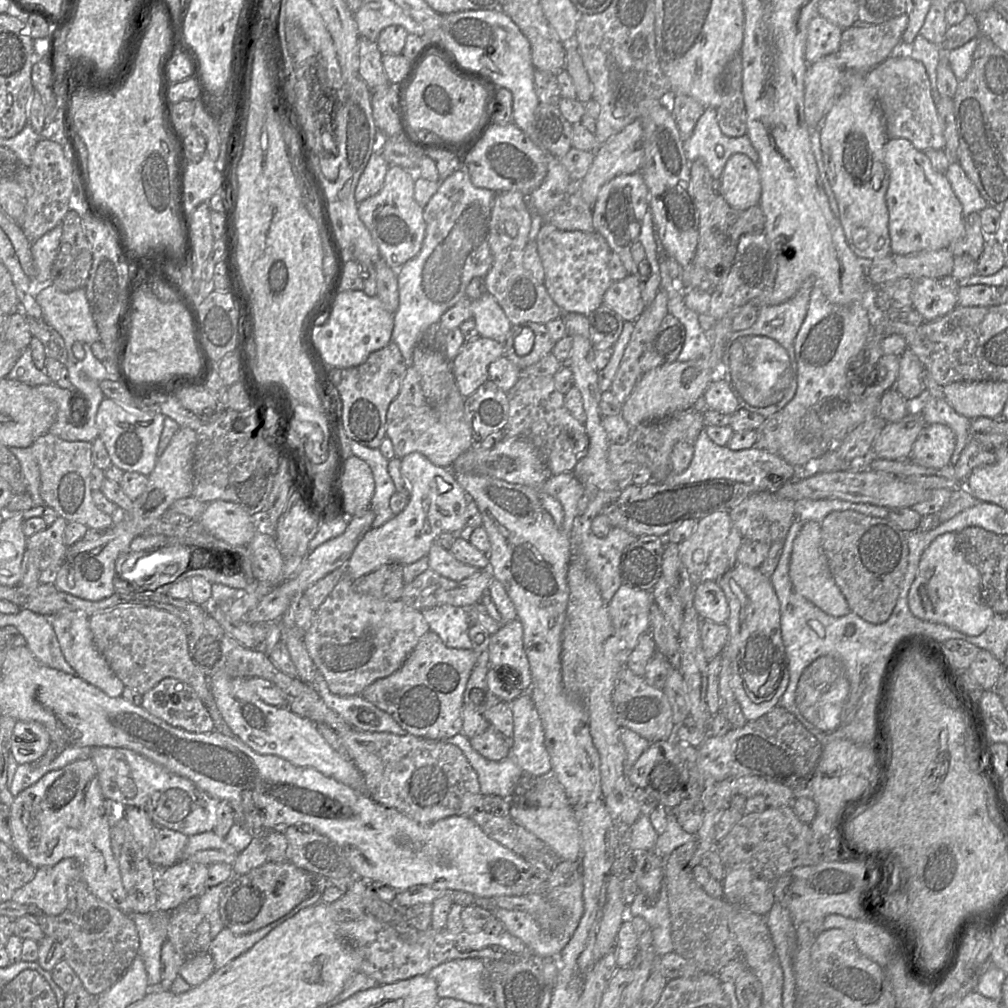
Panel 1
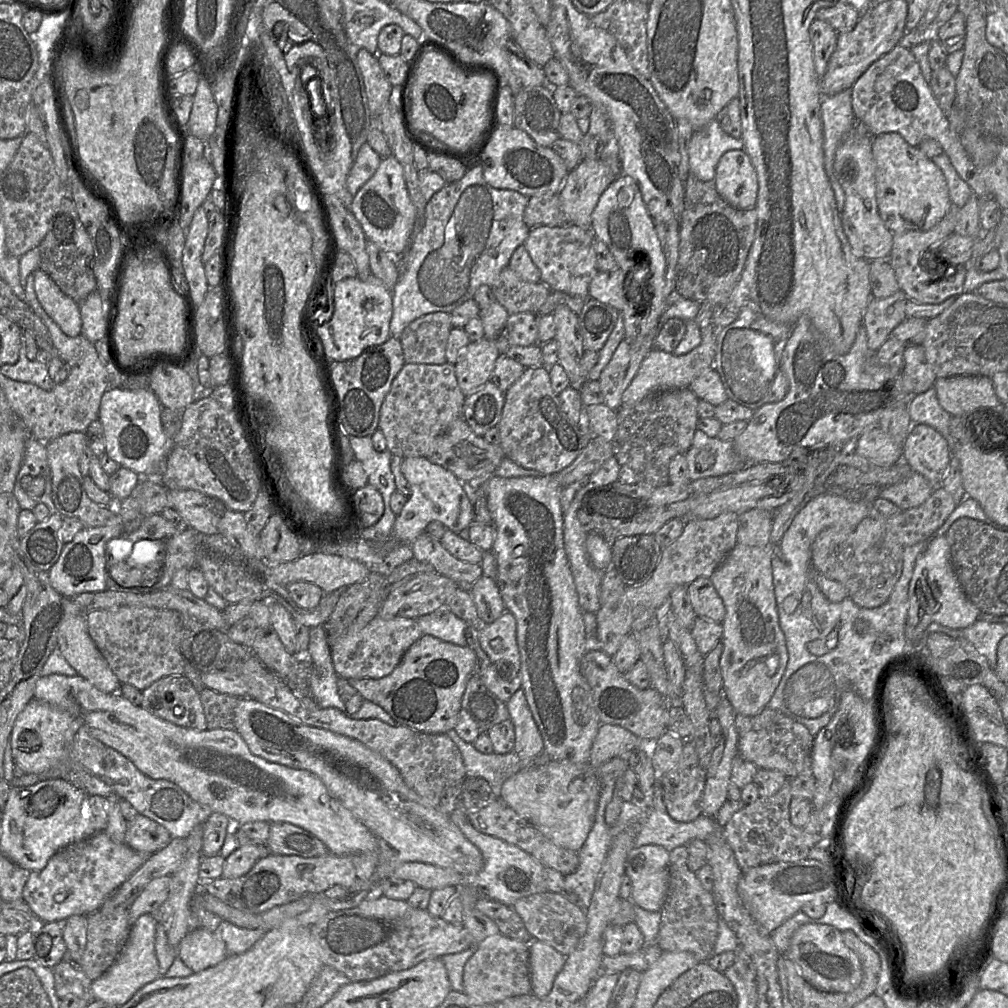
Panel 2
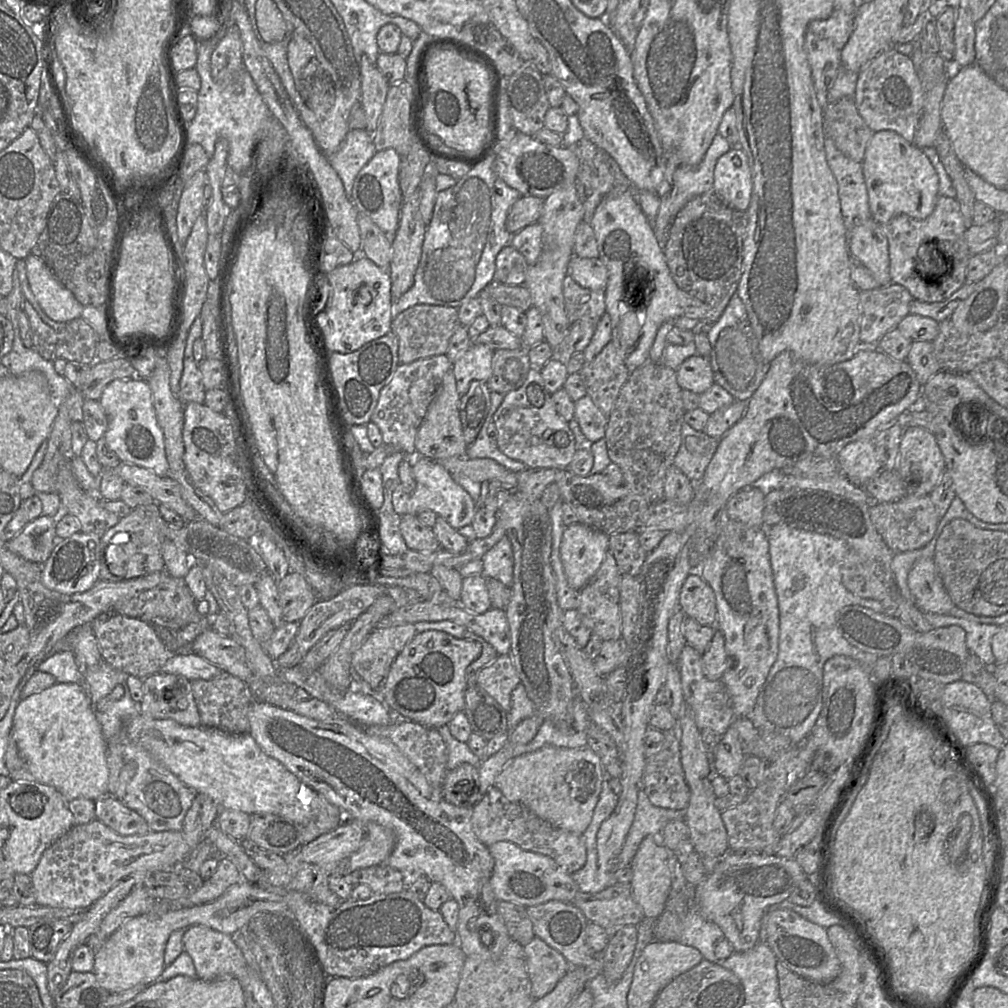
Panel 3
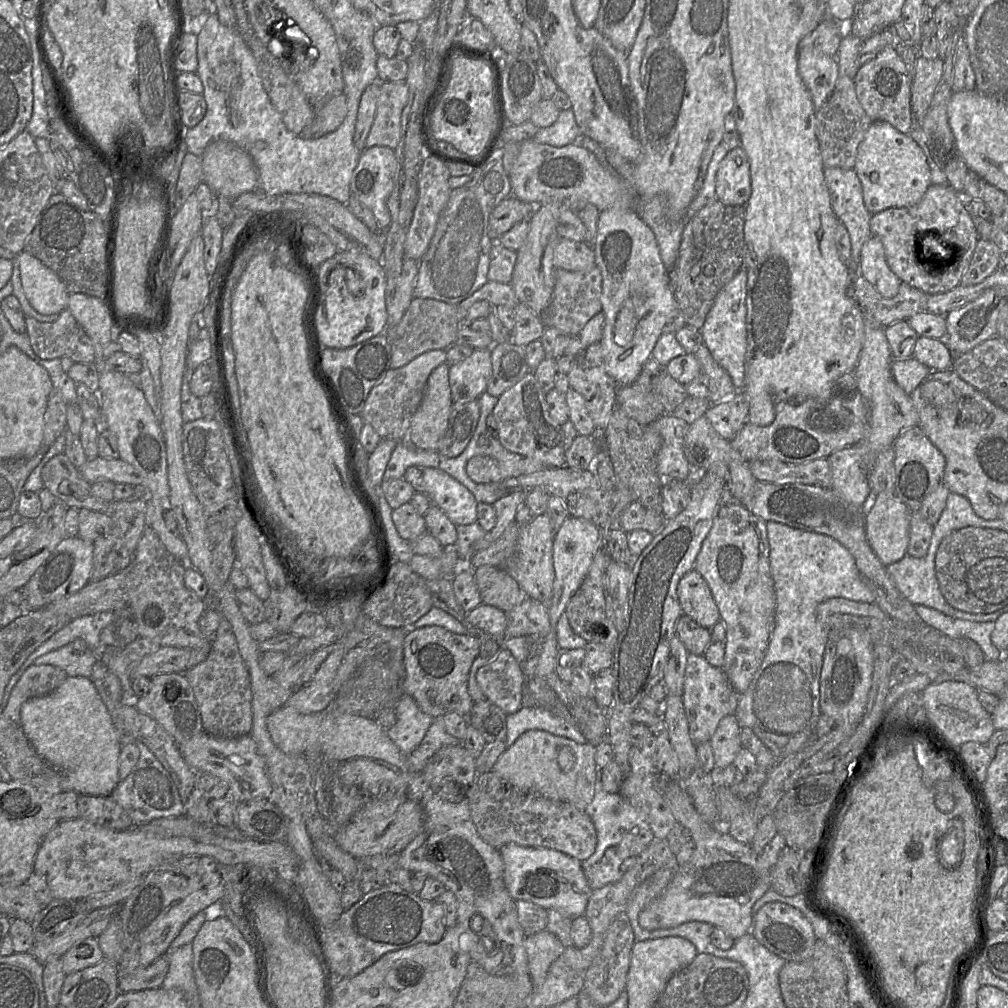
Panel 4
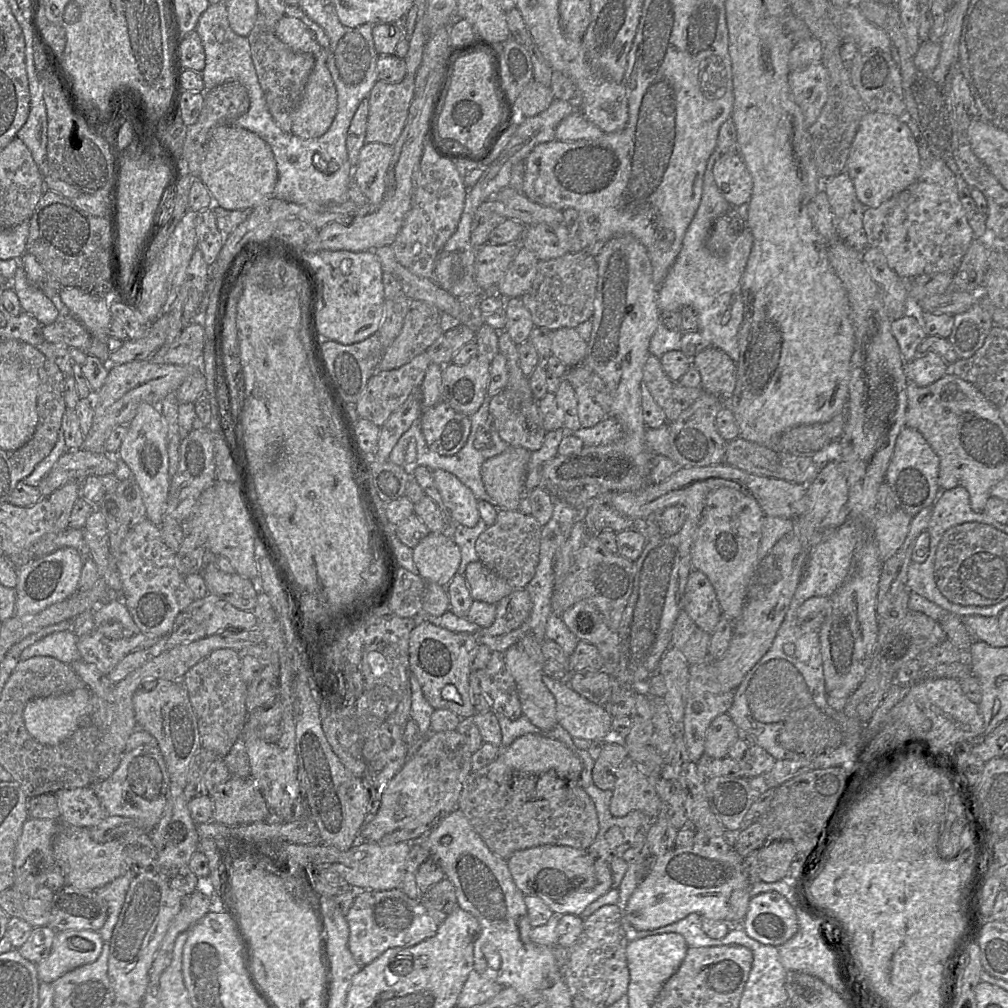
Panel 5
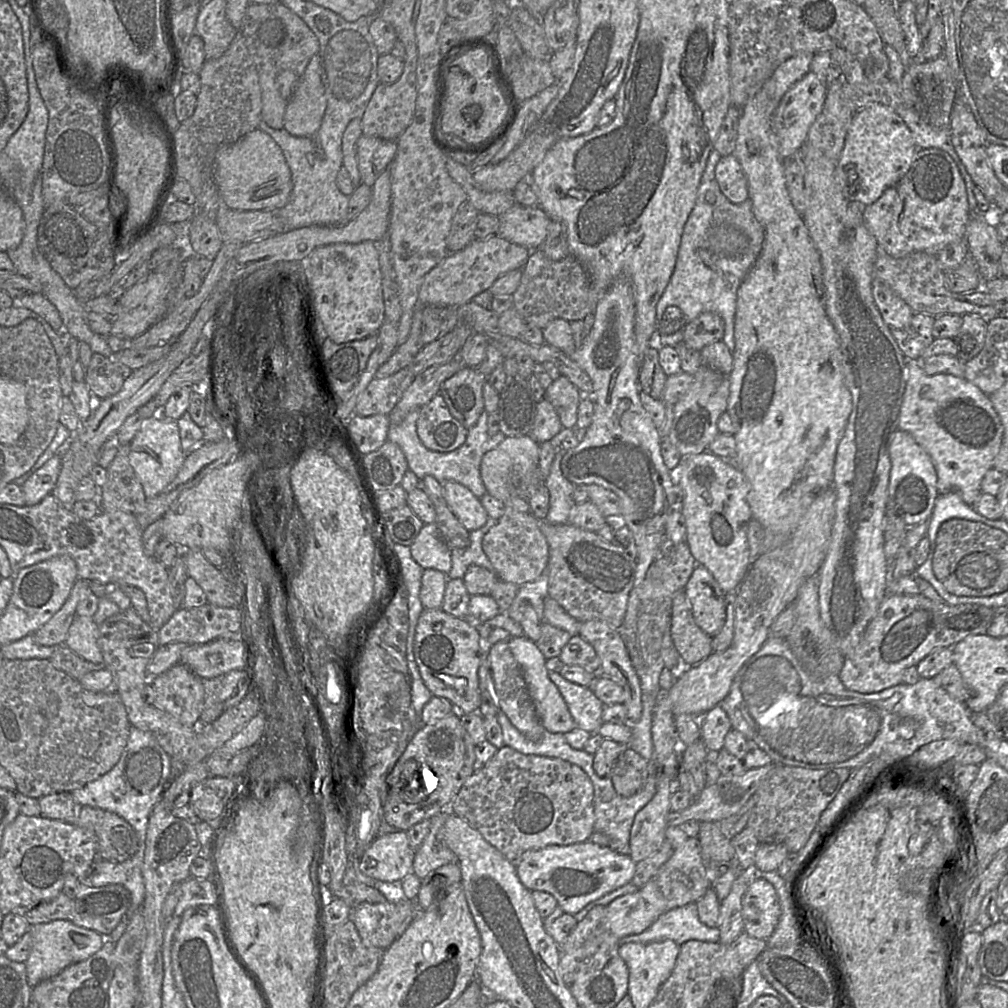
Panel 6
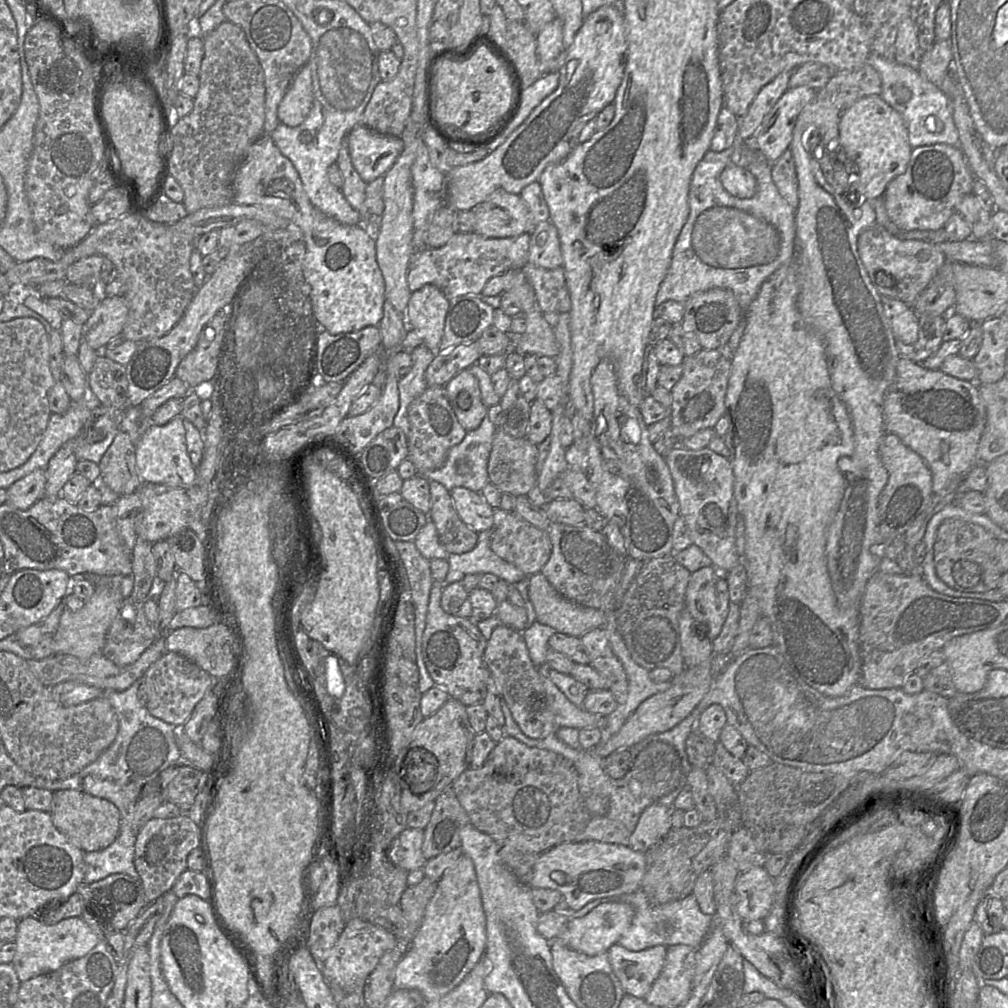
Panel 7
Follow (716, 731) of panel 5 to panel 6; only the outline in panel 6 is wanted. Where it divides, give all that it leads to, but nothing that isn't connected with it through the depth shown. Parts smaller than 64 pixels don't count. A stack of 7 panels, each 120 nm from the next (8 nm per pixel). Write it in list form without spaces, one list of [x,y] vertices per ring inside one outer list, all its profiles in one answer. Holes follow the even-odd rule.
[[[718,705],[704,714],[700,724],[701,739],[707,750],[723,749],[725,736],[732,729],[726,712]]]

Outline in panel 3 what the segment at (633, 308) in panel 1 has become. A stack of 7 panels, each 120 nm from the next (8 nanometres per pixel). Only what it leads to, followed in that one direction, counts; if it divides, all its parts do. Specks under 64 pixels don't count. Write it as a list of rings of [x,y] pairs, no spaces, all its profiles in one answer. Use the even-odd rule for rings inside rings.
[[[574,255],[568,263],[567,272],[583,288],[606,289],[608,270],[600,258],[580,258]]]

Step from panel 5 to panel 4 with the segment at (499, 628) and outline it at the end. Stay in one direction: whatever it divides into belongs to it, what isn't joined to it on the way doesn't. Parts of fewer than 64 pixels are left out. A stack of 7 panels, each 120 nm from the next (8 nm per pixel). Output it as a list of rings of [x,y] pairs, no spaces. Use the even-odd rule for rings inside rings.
[[[529,597],[507,612],[507,618],[506,638],[530,636],[541,641],[551,630],[546,605]]]

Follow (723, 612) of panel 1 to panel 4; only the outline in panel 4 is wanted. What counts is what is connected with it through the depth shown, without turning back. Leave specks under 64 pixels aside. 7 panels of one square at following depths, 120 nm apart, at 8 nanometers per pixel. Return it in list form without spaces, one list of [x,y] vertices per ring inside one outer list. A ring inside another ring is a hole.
[[[696,570],[689,571],[680,579],[677,595],[683,615],[687,615],[698,625],[712,629],[721,619],[708,583]]]

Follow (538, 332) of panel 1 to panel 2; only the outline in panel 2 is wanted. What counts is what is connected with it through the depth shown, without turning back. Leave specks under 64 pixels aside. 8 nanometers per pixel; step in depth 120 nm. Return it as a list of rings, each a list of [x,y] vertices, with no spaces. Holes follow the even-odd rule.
[[[520,312],[508,316],[504,338],[512,345],[530,346],[537,343],[538,315]]]

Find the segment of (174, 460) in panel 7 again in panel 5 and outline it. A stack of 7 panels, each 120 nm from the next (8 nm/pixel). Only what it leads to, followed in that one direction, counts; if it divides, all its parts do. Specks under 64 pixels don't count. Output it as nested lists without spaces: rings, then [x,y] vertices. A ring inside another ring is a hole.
[[[141,403],[136,415],[128,424],[128,432],[118,450],[118,456],[132,471],[138,484],[146,509],[146,518],[154,525],[162,525],[170,487],[169,459],[167,452],[167,425],[159,407],[154,408],[148,403]]]

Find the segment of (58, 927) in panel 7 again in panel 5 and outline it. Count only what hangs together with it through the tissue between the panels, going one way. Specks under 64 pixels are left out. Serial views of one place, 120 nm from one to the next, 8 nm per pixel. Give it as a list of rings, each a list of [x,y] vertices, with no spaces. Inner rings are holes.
[[[56,931],[49,956],[36,965],[39,981],[52,983],[75,968],[95,962],[103,944],[98,931]]]

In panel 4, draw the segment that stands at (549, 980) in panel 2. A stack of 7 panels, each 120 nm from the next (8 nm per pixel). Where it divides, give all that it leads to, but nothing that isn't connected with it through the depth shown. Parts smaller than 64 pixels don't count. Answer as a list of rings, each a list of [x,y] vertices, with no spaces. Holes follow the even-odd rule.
[[[546,929],[524,937],[528,970],[534,986],[540,986],[546,979],[551,964],[562,954],[564,946]]]

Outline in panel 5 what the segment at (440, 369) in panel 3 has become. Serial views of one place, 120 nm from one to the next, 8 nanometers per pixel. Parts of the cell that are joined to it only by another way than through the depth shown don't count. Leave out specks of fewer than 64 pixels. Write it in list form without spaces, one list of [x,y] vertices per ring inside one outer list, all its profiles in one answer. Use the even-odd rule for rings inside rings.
[[[425,352],[414,357],[403,366],[385,371],[376,371],[368,380],[366,388],[356,403],[356,410],[360,418],[366,418],[381,427],[390,415],[396,411],[414,391],[418,390],[424,379],[431,359]]]

